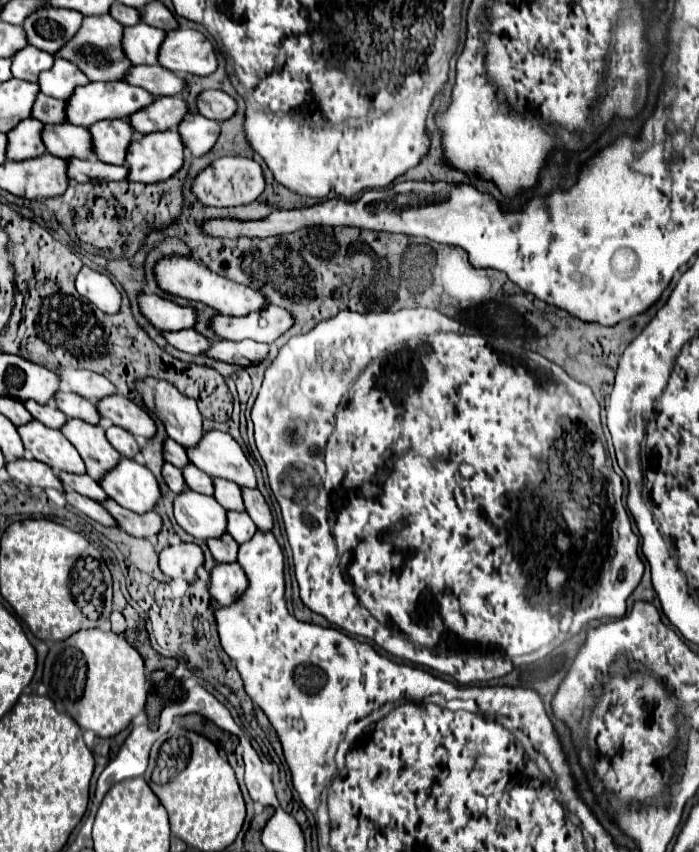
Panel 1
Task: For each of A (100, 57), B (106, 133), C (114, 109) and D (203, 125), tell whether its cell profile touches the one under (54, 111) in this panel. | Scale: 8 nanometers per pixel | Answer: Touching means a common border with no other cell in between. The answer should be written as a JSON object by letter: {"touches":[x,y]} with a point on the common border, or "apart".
{"A":"apart","B":"apart","C":{"touches":[64,112]},"D":"apart"}

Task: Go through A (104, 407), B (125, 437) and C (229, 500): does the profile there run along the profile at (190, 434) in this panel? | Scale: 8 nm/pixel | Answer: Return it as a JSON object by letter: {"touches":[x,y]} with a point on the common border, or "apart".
{"A":{"touches":[148,411]},"B":"apart","C":"apart"}

